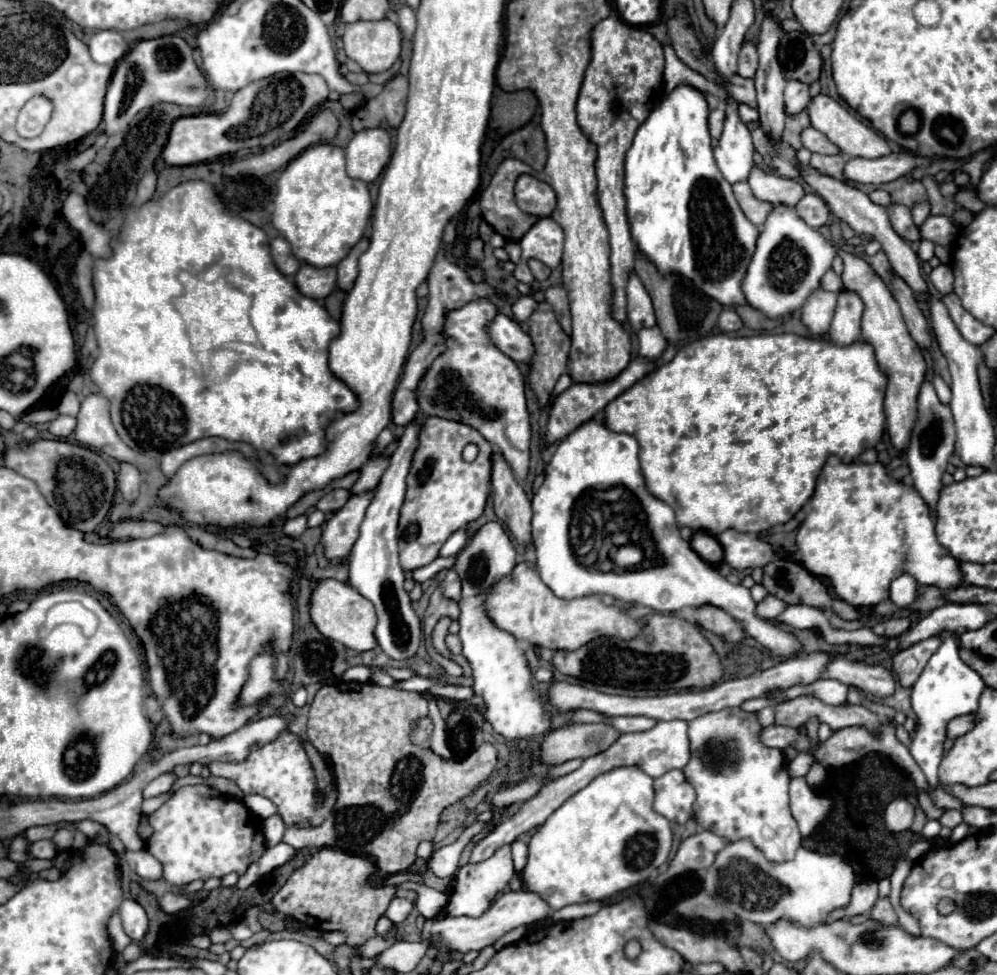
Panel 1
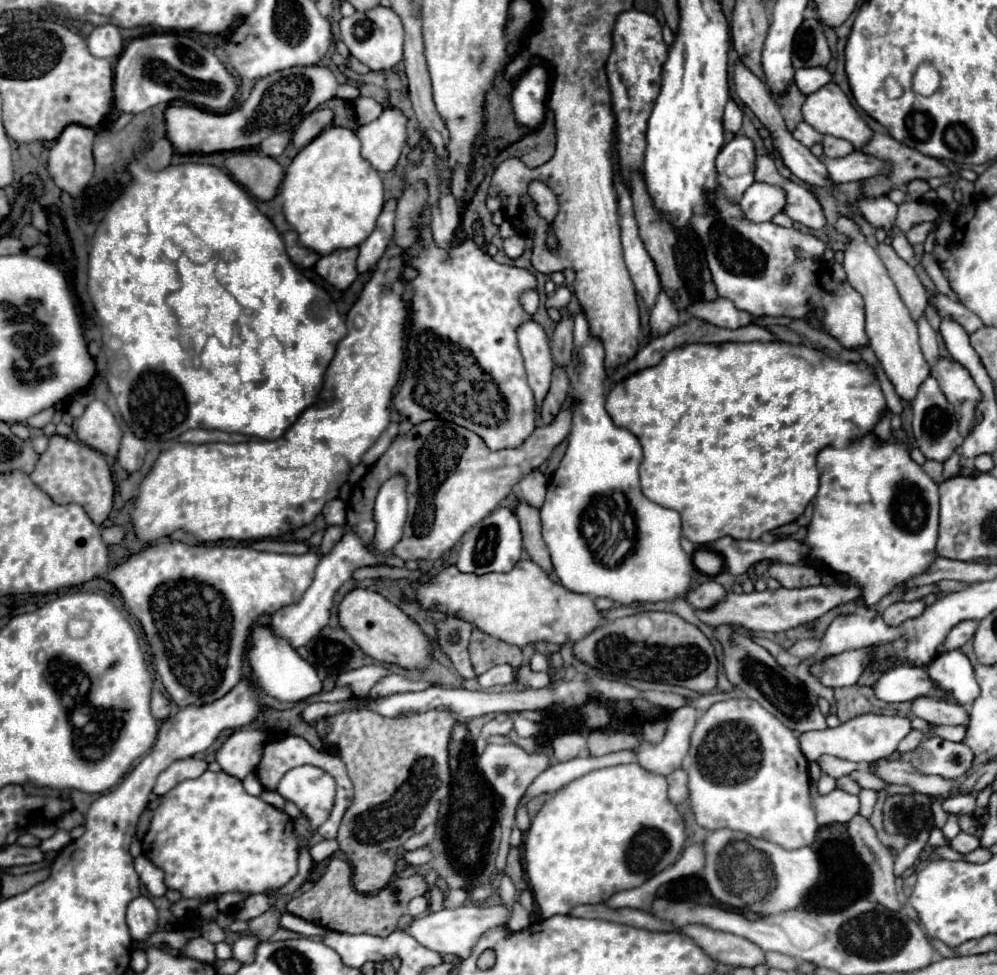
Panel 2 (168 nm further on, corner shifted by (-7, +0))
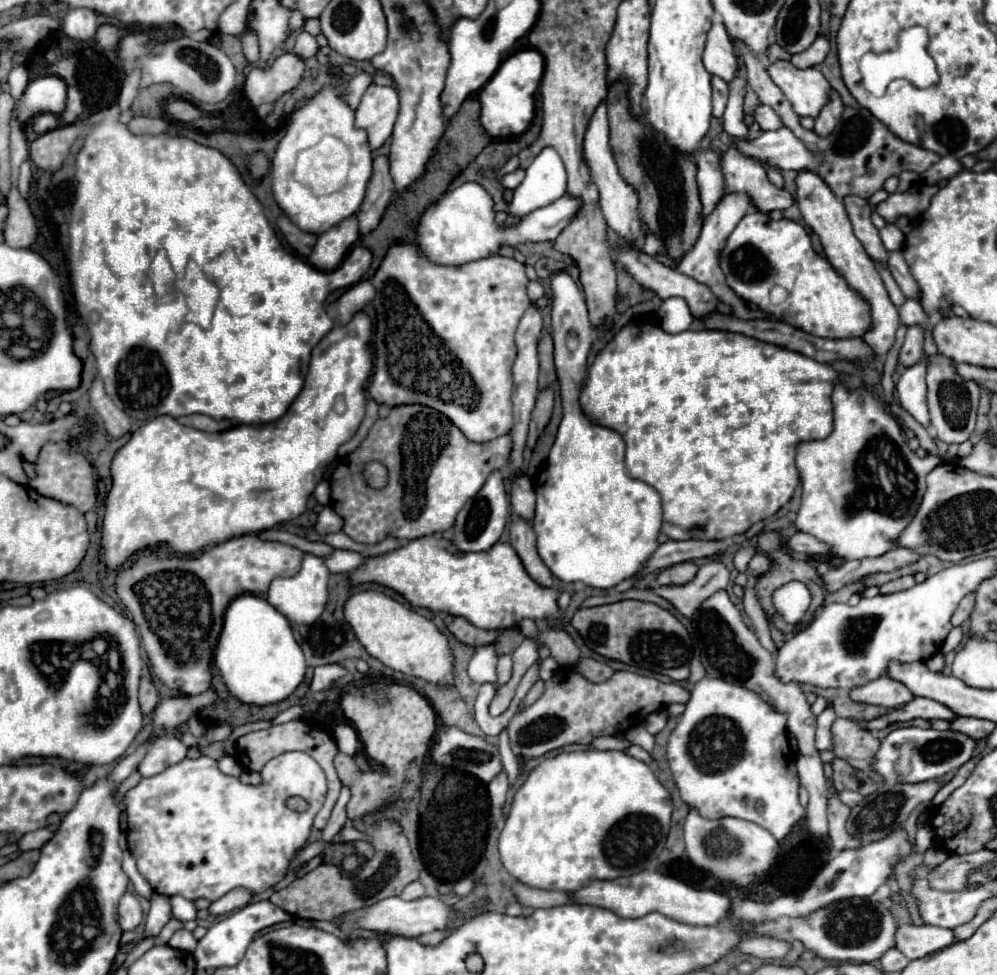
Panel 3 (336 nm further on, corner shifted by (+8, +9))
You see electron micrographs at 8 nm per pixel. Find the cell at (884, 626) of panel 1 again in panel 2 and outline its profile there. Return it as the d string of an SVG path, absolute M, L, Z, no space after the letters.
M898 601L894 605L890 605L882 617L884 621L890 625L890 627L898 627L900 623L904 623L906 619L914 619L914 617L920 617L924 613L924 601L912 601L912 603L906 603L906 601Z

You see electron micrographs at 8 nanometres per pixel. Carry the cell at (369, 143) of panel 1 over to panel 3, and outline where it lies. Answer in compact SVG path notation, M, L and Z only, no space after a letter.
M371 84L363 94L357 108L357 126L367 130L373 150L383 146L391 136L393 124L399 112L399 96L391 86Z

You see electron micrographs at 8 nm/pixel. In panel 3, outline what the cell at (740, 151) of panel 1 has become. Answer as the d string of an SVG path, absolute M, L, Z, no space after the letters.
M701 150L697 154L697 184L703 204L703 218L713 212L713 206L721 200L723 194L723 174L721 174L721 156L713 150Z

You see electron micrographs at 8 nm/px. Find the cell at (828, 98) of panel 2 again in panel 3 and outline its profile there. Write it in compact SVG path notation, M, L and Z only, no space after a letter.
M777 60L767 70L799 116L815 118L823 104L829 102L829 82L819 68L797 70L789 60Z

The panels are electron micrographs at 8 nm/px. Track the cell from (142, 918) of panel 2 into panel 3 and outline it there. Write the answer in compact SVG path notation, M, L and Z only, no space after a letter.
M125 894L119 902L119 924L123 930L135 930L143 920L141 904L133 894Z

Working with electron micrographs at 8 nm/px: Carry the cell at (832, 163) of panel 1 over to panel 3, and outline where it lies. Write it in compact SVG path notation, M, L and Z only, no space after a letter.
M831 90L829 94L829 102L823 106L823 110L819 112L817 120L815 120L815 132L819 136L829 136L837 124L837 120L843 114L843 102L841 96L837 94L837 90Z

